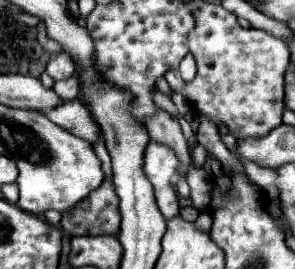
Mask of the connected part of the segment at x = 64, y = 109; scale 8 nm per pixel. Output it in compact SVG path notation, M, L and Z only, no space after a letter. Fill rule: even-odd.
M72 100L68 104L62 104L62 106L52 108L52 110L42 110L42 112L50 120L54 120L58 126L66 128L68 132L72 132L76 136L82 136L90 144L96 144L100 138L98 124L92 120L90 110L86 106L82 106L80 100Z

